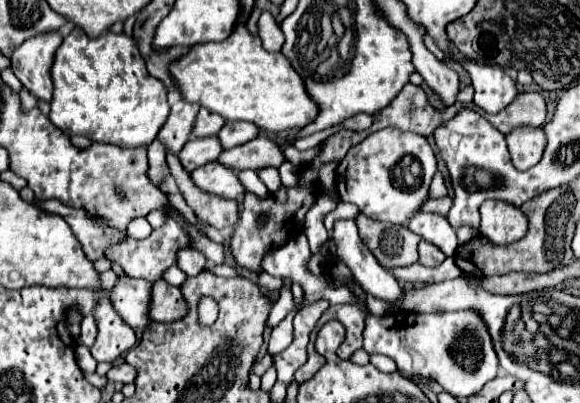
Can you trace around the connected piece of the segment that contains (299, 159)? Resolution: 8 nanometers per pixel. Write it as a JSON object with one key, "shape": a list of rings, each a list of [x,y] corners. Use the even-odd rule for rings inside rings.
{"shape":[[[289,145],[284,149],[286,160],[295,166],[311,162],[319,153],[319,146],[306,151],[298,151],[293,145]]]}

